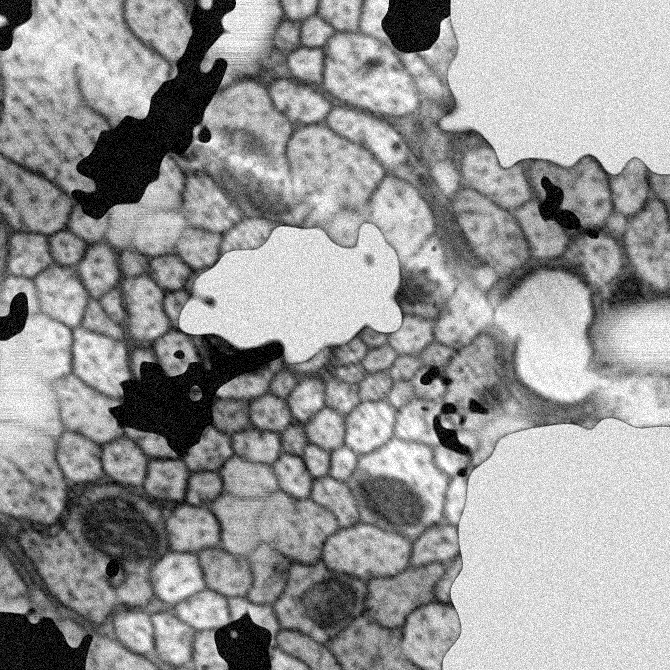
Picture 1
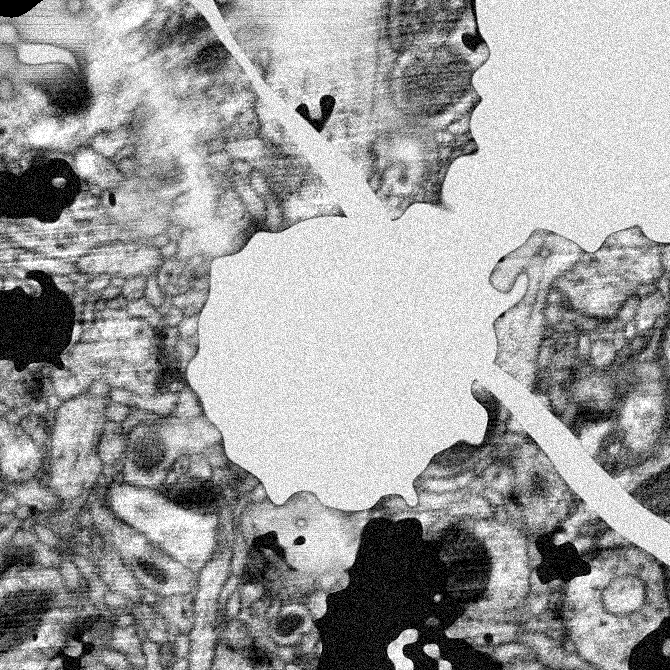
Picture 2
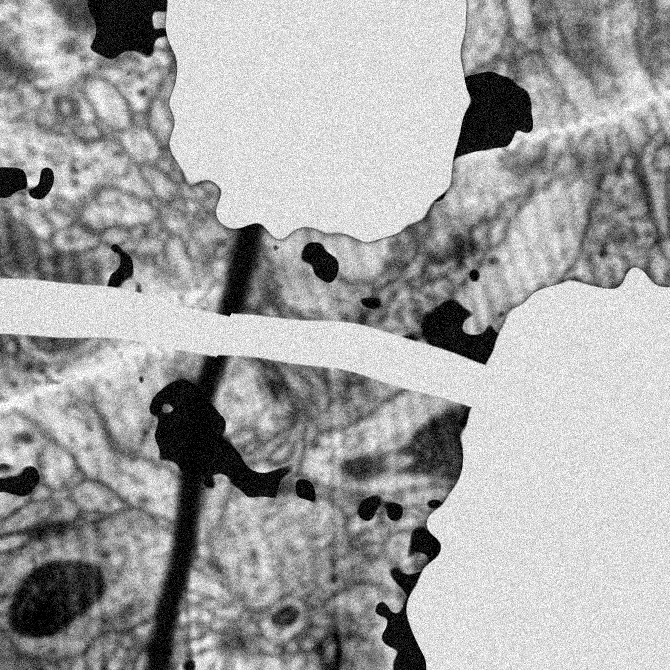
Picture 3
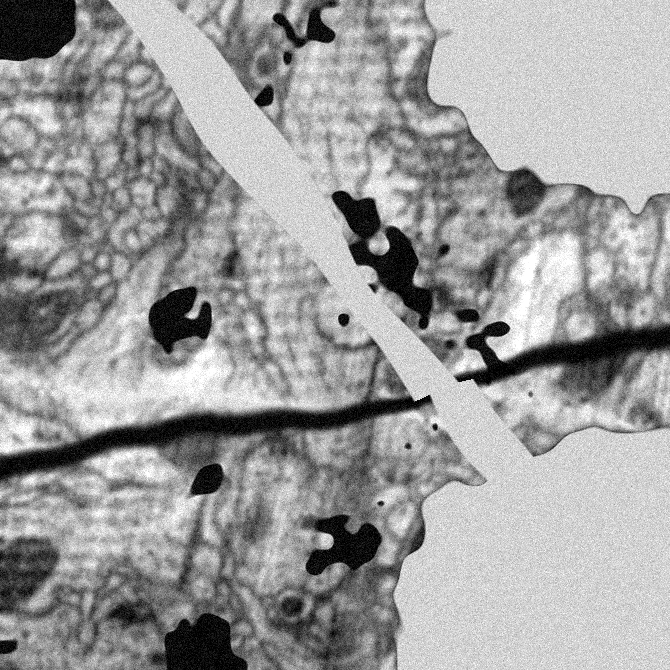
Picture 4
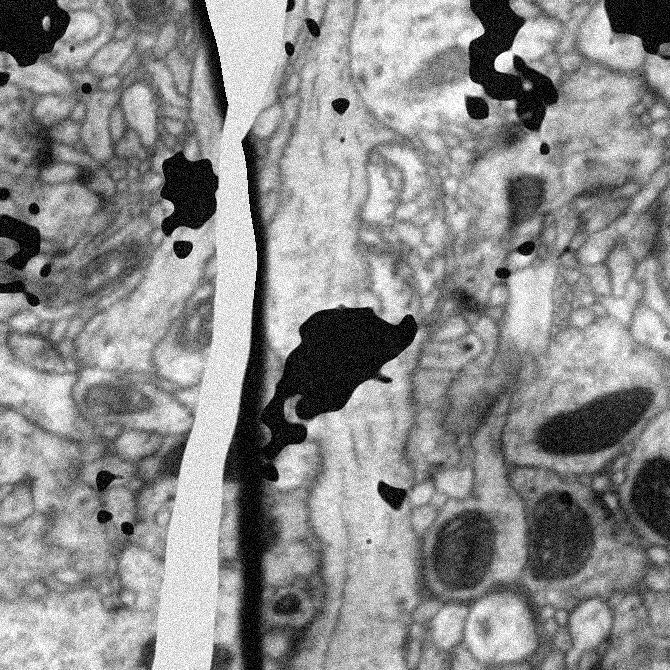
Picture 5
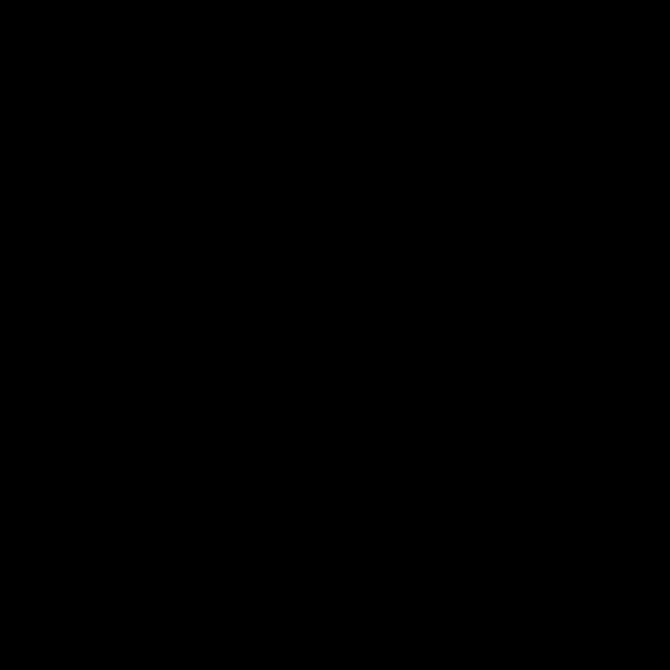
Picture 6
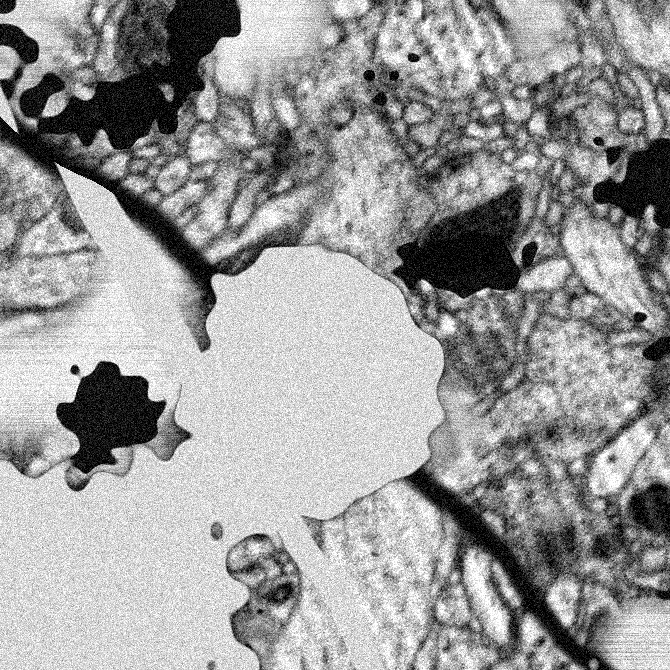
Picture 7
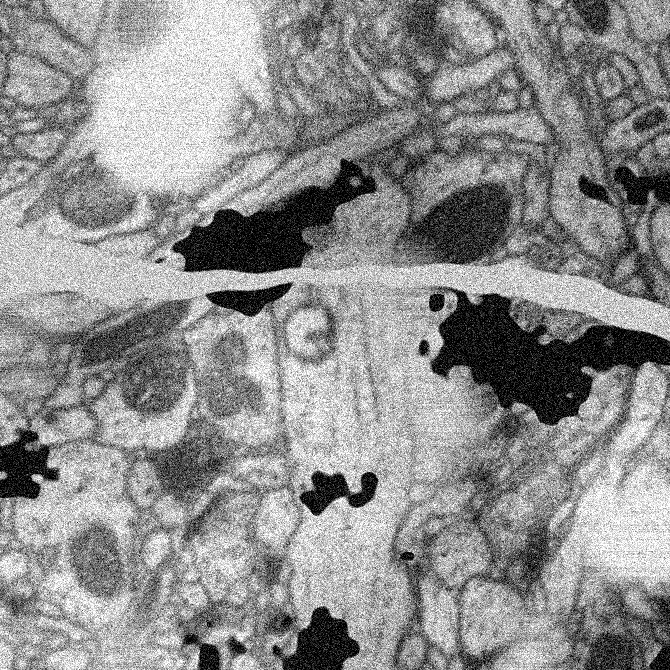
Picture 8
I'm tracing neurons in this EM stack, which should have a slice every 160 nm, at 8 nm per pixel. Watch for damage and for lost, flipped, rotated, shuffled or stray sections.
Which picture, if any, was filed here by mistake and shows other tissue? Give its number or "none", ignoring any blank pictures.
1

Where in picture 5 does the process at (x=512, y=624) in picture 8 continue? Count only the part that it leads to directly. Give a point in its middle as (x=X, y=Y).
(x=501, y=629)

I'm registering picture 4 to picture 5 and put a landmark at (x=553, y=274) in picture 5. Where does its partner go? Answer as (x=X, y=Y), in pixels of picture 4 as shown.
(x=552, y=282)

